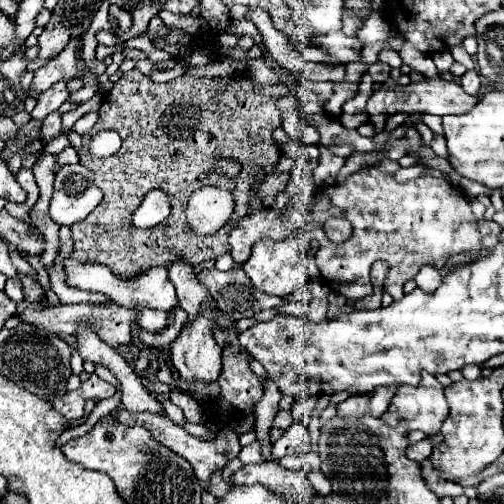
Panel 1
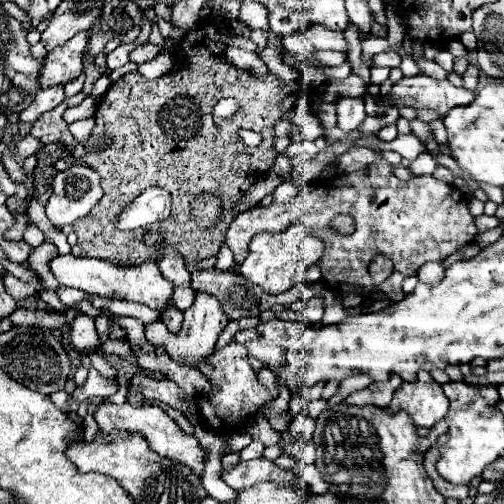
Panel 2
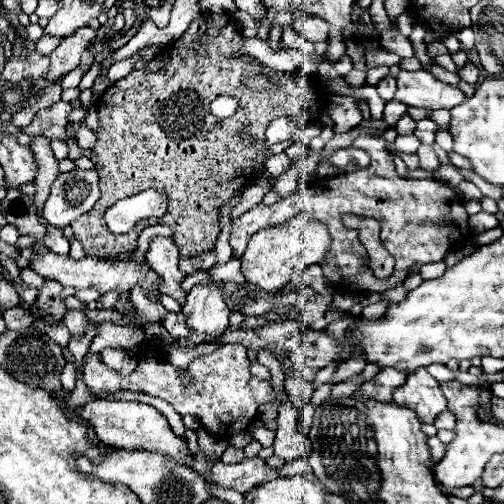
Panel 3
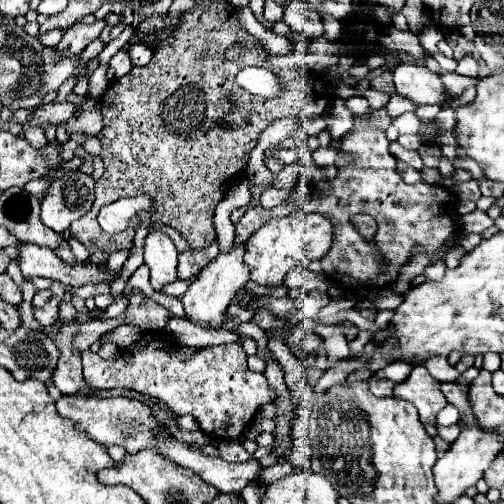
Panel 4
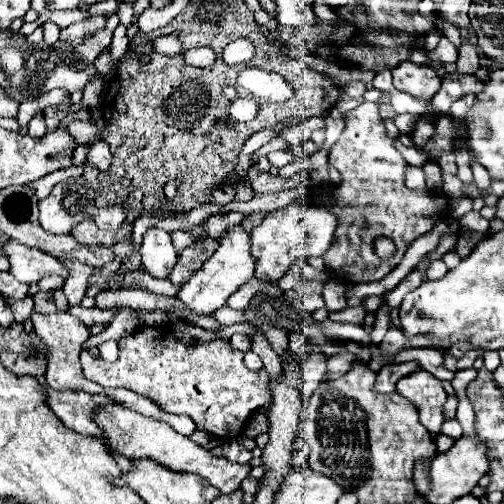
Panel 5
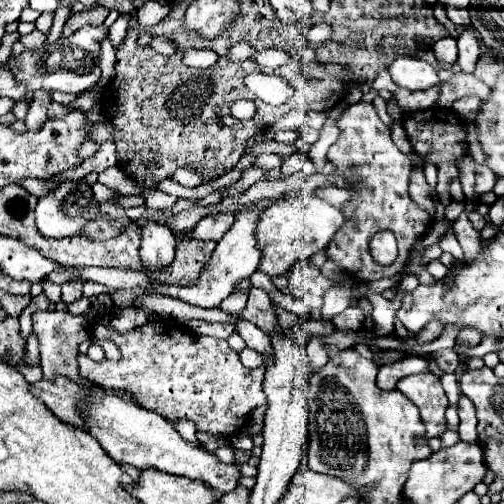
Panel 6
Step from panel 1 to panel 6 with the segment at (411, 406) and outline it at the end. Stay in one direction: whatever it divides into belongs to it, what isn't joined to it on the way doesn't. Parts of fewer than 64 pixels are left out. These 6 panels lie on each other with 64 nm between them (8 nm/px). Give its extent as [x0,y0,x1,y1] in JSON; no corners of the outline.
[396,374,448,438]

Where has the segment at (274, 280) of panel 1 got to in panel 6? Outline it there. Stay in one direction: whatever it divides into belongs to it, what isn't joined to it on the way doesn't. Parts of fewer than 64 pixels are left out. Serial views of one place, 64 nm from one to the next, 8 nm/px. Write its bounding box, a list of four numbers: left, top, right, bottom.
[254,192,344,276]

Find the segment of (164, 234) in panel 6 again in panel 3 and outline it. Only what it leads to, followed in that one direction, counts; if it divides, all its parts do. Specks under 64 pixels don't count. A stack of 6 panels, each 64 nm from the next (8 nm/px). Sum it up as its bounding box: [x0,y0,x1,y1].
[146,238,186,306]

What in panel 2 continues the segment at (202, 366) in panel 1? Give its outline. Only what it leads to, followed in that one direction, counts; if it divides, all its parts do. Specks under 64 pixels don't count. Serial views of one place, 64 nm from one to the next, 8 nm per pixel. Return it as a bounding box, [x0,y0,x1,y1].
[145,292,228,368]

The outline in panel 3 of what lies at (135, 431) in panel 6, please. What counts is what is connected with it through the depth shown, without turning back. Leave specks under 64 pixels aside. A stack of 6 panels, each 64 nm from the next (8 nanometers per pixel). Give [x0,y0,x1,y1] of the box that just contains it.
[192,456,280,494]

